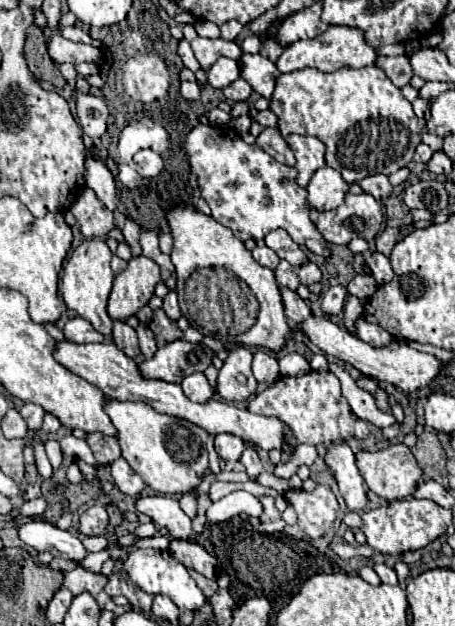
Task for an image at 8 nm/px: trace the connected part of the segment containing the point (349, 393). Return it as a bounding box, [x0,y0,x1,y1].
[330,364,396,428]

